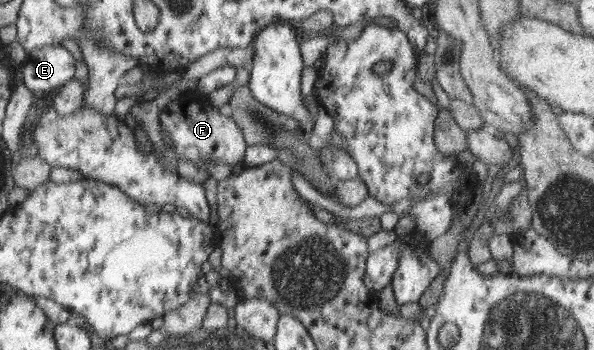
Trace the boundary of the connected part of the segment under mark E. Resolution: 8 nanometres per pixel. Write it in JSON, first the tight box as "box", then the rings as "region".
{"box":[21,44,75,93],"region":[[[62,44],[28,51],[21,63],[22,79],[33,93],[59,91],[74,78],[75,59]]]}

